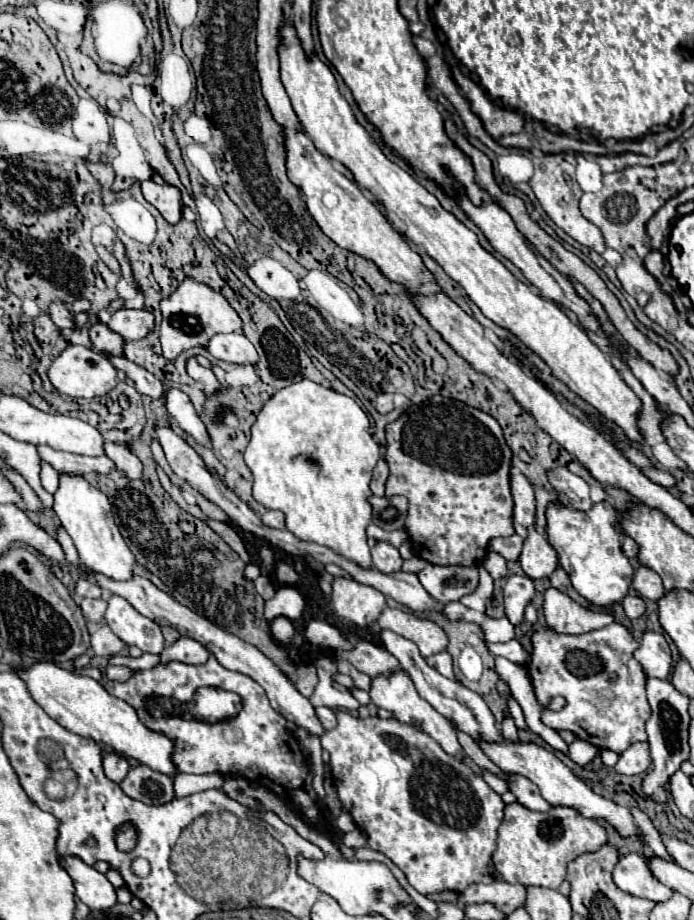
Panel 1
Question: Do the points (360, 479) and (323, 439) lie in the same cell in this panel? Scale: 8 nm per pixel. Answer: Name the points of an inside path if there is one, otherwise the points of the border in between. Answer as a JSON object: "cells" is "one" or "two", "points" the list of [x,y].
{"cells":"one","points":[[348,463]]}

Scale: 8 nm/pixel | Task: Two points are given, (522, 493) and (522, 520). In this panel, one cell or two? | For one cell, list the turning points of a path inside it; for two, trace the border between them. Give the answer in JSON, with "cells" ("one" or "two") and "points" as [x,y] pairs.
{"cells":"one","points":[[519,507]]}

